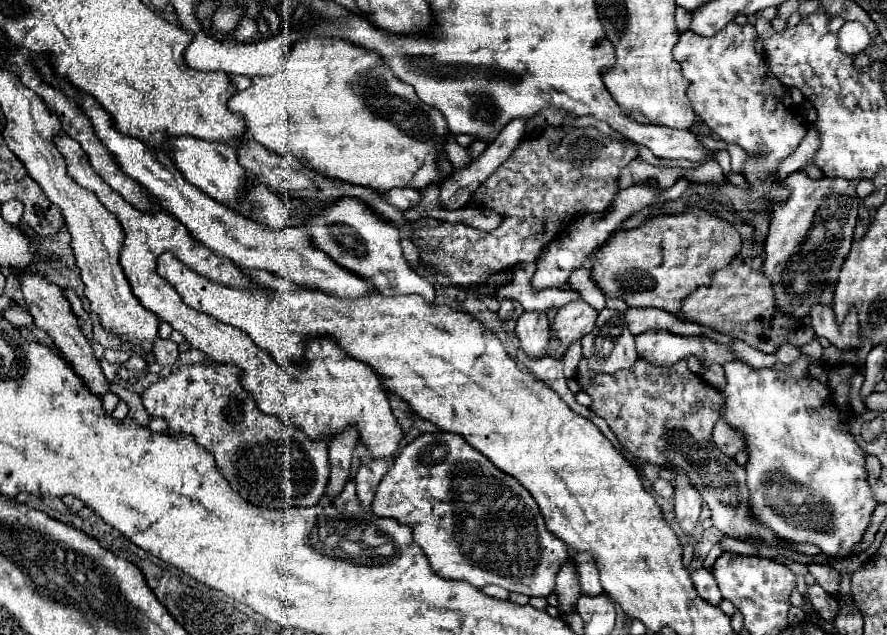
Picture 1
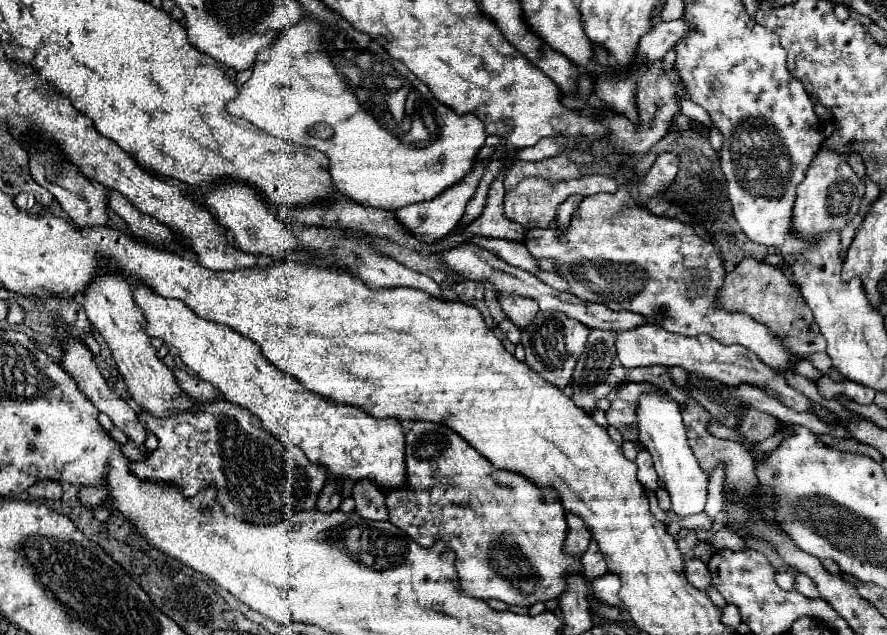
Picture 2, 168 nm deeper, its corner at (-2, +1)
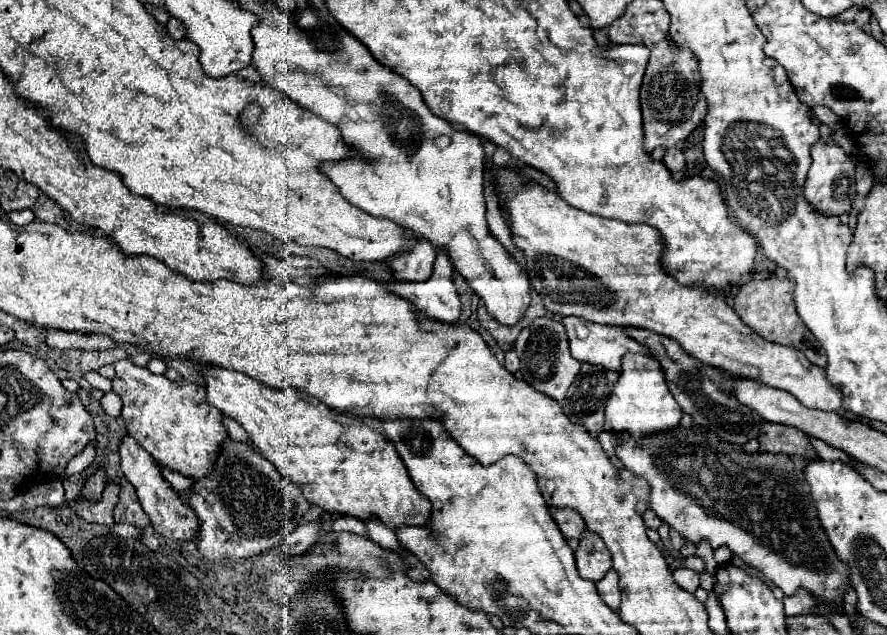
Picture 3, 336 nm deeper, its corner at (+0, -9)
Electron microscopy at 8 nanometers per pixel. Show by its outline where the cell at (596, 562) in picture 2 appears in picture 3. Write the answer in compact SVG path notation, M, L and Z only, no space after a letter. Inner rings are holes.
M588 530L586 534L582 534L580 546L574 552L574 556L580 576L592 582L598 582L612 568L610 552L606 550L606 544L602 542L602 538L598 538L598 534Z

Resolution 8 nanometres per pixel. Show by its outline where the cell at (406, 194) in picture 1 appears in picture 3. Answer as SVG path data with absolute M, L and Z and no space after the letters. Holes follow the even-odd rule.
M418 238L410 250L390 258L390 268L400 280L428 280L432 276L436 252L438 250L430 240Z

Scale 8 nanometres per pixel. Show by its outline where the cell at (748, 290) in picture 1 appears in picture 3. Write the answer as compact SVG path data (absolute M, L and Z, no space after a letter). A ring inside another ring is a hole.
M770 276L766 280L750 280L750 282L742 284L738 288L738 292L734 294L732 308L762 338L766 338L770 342L792 346L796 350L802 350L802 352L806 352L806 358L810 362L824 368L826 366L826 354L824 354L820 342L814 338L814 334L810 334L810 330L806 330L806 324L800 320L798 312L794 310L792 292L794 292L794 284L788 278L782 280L782 278Z

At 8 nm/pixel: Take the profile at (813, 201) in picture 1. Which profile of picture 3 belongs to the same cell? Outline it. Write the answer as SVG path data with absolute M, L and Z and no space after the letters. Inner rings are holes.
M816 142L812 150L812 166L808 170L808 178L804 182L804 198L808 204L824 216L840 216L852 210L852 202L856 198L856 182L854 182L854 164L850 156L838 146L828 142Z

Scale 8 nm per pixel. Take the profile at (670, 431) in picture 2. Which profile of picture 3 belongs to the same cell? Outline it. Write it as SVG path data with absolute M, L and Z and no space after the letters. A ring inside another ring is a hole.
M642 354L626 356L614 394L606 404L606 422L612 430L626 430L636 442L642 442L648 436L674 430L680 424L680 418L682 410L664 382L664 372L658 360Z

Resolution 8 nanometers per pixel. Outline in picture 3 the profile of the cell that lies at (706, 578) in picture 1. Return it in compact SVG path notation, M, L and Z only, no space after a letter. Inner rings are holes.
M690 568L674 570L674 580L676 580L678 586L682 586L688 592L696 592L698 590L698 572L694 572Z

